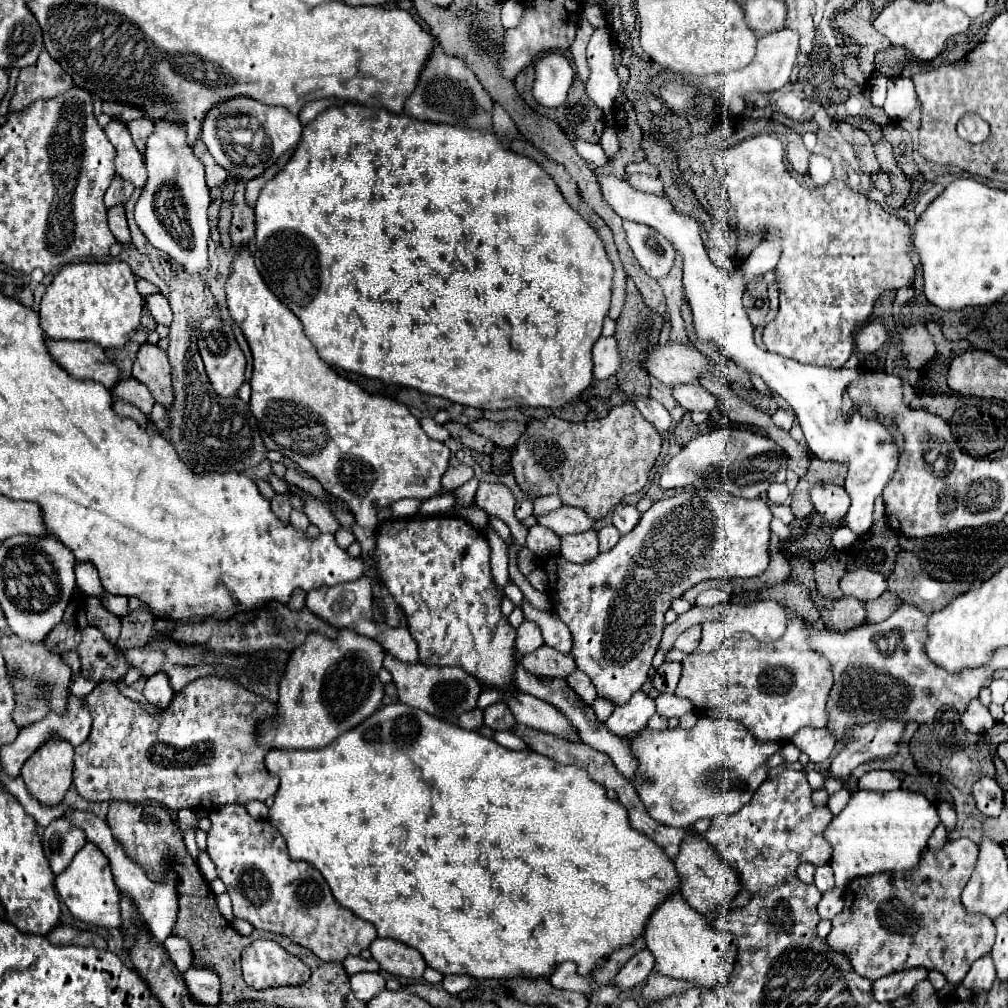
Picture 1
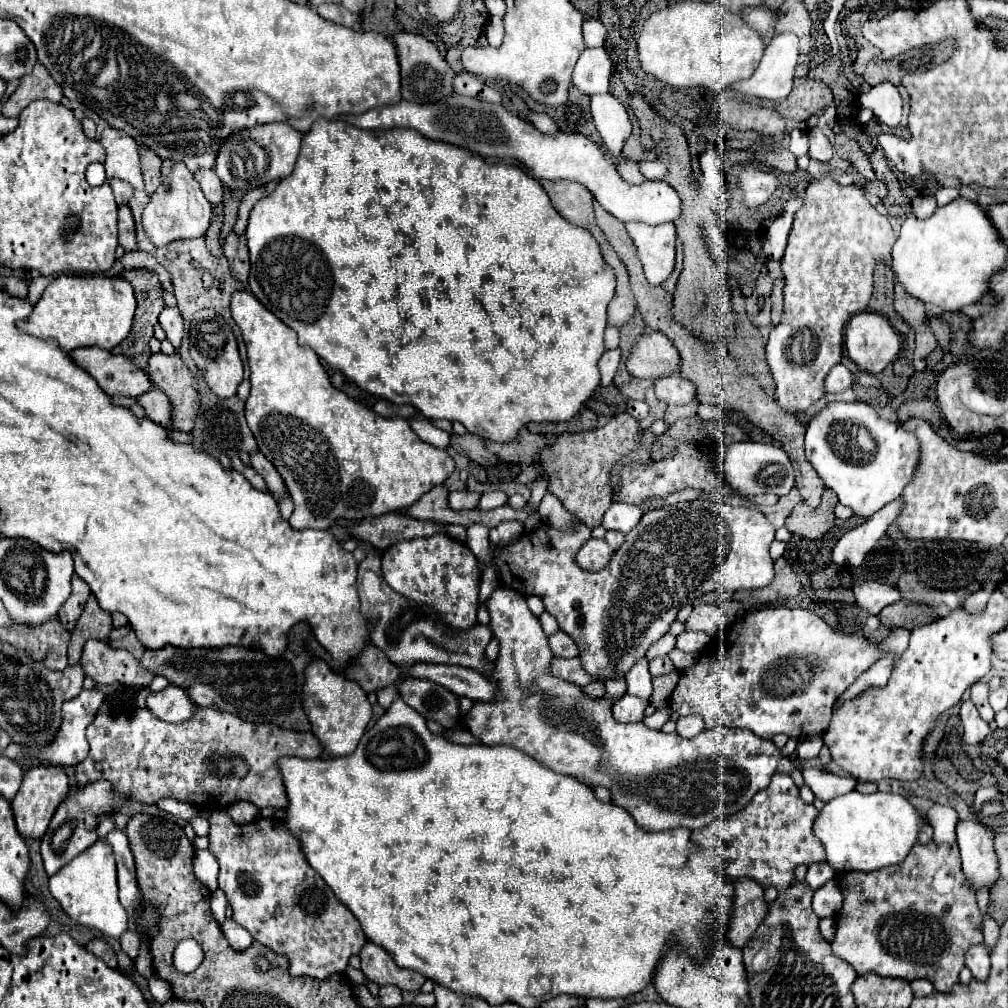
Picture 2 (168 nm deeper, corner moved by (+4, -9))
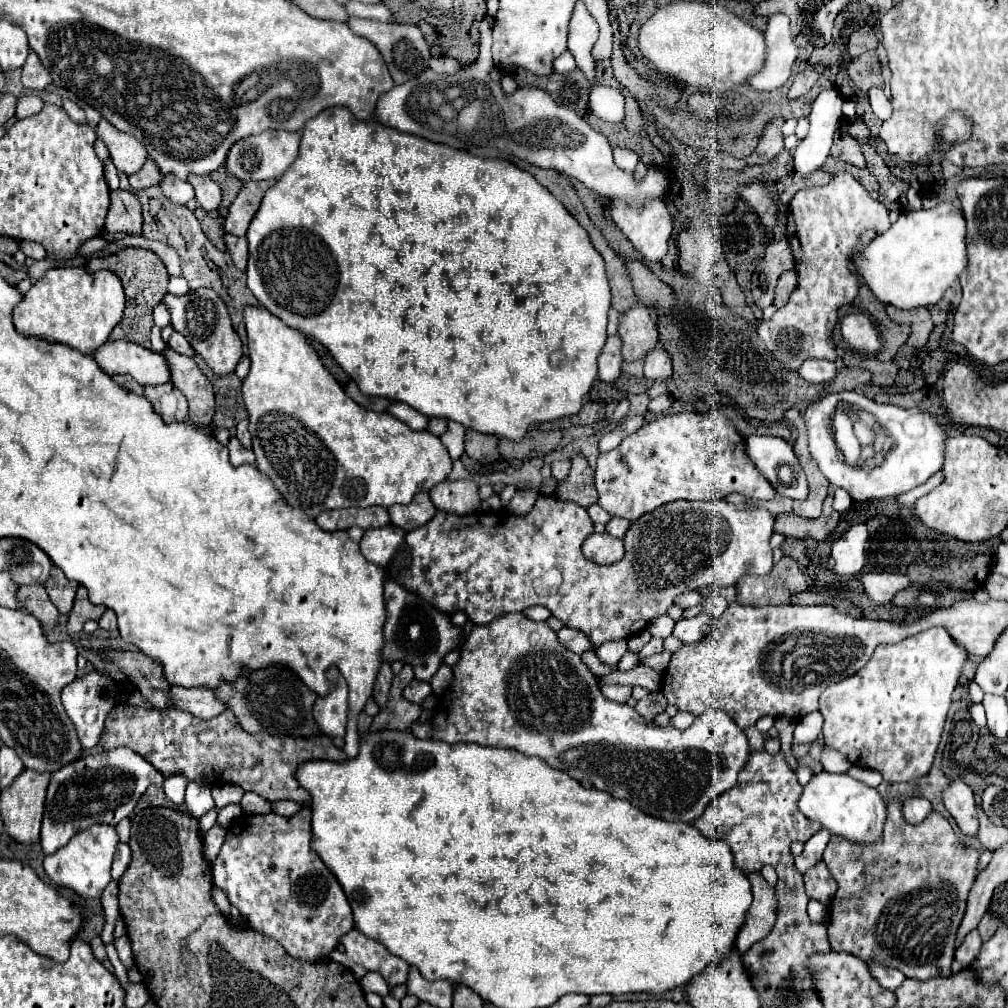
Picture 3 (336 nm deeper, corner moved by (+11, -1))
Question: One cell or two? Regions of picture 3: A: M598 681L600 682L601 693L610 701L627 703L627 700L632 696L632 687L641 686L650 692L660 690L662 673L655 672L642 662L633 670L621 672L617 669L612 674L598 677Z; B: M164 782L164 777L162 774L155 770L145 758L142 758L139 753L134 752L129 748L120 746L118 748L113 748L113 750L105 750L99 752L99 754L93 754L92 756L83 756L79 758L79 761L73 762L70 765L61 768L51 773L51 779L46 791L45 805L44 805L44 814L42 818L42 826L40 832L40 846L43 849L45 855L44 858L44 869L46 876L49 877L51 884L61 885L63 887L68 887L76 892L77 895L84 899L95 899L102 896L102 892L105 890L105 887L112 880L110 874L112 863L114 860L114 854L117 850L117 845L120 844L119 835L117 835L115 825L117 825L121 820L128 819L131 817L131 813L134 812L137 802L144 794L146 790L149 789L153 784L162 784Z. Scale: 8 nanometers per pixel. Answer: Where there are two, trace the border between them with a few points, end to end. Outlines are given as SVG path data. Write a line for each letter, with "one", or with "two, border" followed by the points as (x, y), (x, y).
A: two, border (600, 684), (616, 682), (631, 687)
B: two, border (114, 826), (110, 823), (89, 825), (77, 831), (59, 849), (46, 855)

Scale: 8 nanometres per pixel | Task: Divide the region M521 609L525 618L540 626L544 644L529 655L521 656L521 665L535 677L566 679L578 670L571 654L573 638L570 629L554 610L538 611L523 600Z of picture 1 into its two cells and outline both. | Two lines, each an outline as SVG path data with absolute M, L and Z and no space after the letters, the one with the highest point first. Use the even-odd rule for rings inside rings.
M523 600L521 607L525 618L540 626L545 645L557 649L562 654L571 652L573 647L572 633L554 610L538 611L526 600Z
M545 644L529 655L521 656L521 665L535 677L566 679L578 670L571 652L562 654Z

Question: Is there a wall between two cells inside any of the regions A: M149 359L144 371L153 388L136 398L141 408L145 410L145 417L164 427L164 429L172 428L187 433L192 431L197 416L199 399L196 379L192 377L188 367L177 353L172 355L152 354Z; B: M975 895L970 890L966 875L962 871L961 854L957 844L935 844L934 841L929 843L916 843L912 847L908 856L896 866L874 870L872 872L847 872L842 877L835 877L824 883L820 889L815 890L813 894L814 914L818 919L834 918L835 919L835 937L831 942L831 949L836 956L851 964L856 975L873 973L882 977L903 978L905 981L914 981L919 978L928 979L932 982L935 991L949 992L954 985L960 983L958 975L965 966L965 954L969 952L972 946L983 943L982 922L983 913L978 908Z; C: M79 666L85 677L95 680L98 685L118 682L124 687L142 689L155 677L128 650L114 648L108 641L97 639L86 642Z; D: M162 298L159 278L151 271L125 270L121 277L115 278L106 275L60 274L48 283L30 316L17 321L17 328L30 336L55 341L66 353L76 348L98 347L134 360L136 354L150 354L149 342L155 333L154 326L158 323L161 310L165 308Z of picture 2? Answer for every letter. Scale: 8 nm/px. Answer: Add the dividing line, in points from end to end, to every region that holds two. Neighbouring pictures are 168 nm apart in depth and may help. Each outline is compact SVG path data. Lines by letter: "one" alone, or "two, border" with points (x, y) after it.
A: two, border (153, 388), (159, 389), (170, 402), (170, 425), (172, 427)
B: two, border (838, 878), (842, 904), (834, 918)
C: one
D: two, border (121, 277), (131, 286), (136, 306), (130, 331), (114, 351)

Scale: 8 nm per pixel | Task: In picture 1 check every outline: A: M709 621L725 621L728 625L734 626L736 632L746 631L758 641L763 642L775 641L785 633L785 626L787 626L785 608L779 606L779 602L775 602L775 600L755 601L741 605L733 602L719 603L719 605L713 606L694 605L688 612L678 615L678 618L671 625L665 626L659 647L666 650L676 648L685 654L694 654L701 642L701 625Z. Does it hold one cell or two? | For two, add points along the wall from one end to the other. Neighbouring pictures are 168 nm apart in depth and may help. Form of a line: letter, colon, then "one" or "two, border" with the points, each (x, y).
A: two, border (700, 626), (694, 624), (685, 628), (673, 641), (673, 647)

